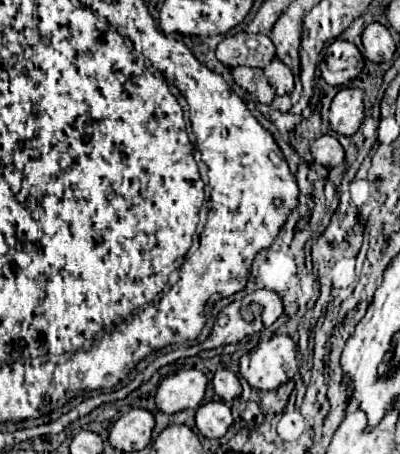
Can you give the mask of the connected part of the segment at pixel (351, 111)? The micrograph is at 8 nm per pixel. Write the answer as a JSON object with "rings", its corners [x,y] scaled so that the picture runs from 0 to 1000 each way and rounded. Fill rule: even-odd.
{"rings":[[[855,194],[825,233],[825,282],[840,295],[880,300],[910,264],[910,203],[895,194]]]}

